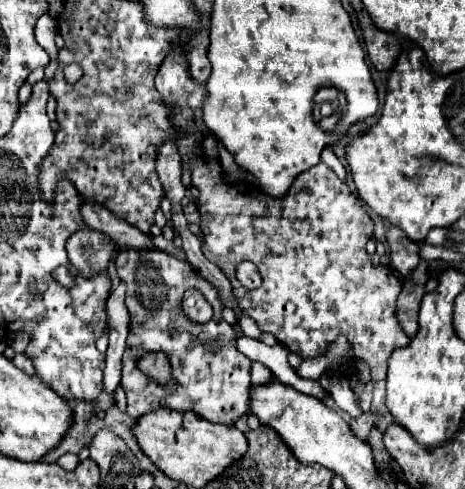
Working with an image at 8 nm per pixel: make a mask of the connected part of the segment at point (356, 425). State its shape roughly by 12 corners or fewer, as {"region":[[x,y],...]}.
{"region":[[367,412],[351,420],[351,432],[365,440],[379,414]]}

